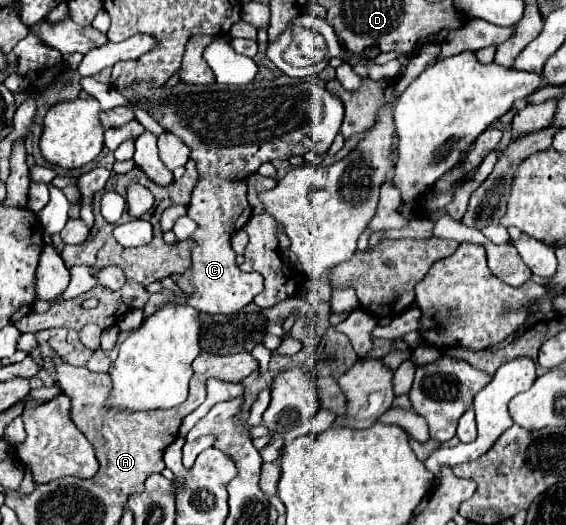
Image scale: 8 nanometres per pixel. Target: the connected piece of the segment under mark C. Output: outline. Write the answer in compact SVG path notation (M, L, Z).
M313 80L293 84L293 86L279 86L279 88L265 88L265 90L243 90L243 92L207 92L205 94L189 94L177 96L169 102L161 104L153 118L167 130L179 136L189 148L191 158L197 162L201 180L195 186L189 202L189 218L193 218L199 228L195 230L193 238L197 246L193 248L193 286L195 292L187 300L191 306L209 312L209 314L235 314L243 310L257 294L263 292L263 276L257 272L243 272L235 262L235 252L229 244L231 234L241 230L247 220L251 218L253 210L247 202L247 188L245 176L255 172L259 164L271 160L287 160L291 154L307 154L309 150L317 152L319 156L327 154L329 146L333 144L335 134L341 128L343 120L343 104L337 96L331 96L323 86Z

